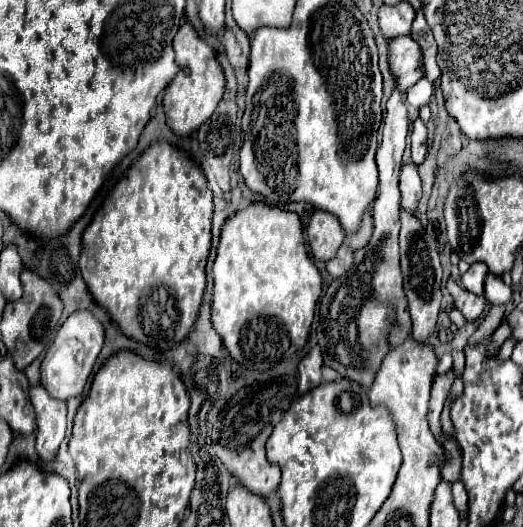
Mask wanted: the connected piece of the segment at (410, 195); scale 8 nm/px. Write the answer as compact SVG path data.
M408 164L402 168L400 192L402 192L402 208L414 214L422 198L422 186L420 186L420 178L416 172L416 164Z

